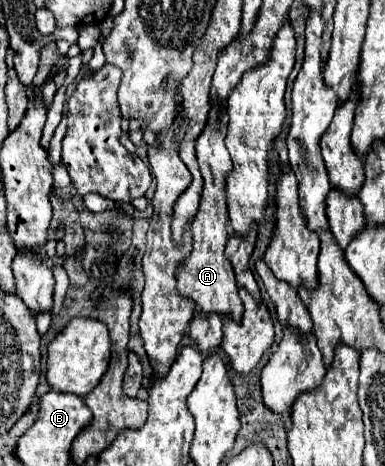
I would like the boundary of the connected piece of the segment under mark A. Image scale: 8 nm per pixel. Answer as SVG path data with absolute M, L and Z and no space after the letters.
M211 108L209 124L203 130L203 136L197 140L197 160L203 174L203 194L201 194L201 206L199 212L191 224L193 234L193 252L183 262L183 266L177 270L177 292L179 296L191 300L201 308L203 314L221 314L231 316L235 322L243 318L243 304L237 294L235 274L225 258L225 246L229 242L229 220L227 220L227 200L225 200L225 182L227 174L231 172L233 164L229 158L229 152L225 148L225 132L227 132L227 114L223 114L221 120L217 120L217 110Z

